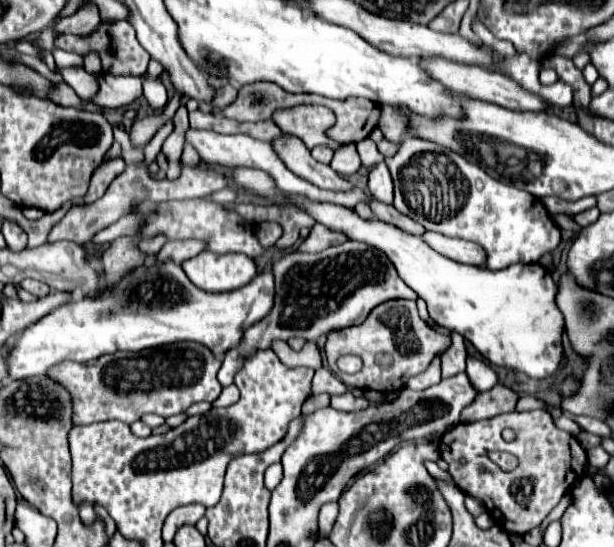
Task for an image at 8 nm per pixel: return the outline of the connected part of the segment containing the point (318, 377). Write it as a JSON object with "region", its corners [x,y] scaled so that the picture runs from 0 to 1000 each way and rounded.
{"region":[[[529,671],[516,675],[513,678],[513,689],[510,689],[510,718],[507,722],[516,722],[516,718],[536,718],[536,722],[555,722],[562,715],[572,715],[578,726],[590,726],[590,711],[565,711],[539,678],[533,678]]]}

